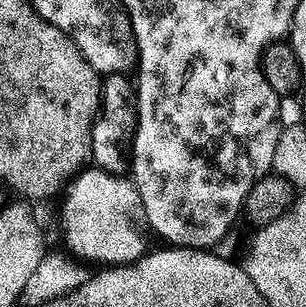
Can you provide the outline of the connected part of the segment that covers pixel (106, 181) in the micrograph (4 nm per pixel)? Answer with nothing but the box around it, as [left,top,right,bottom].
[62,168,149,264]

